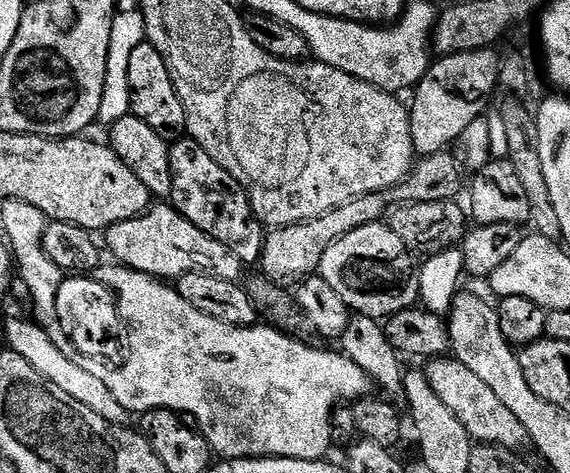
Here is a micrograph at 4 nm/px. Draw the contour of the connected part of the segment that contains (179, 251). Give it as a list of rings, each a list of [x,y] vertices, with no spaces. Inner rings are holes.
[[[168,204],[153,205],[136,218],[109,226],[106,237],[108,250],[116,257],[113,259],[119,265],[150,274],[157,280],[178,280],[184,274],[209,274],[215,278],[222,278],[227,274],[233,280],[241,277],[239,274],[242,263],[230,257],[225,246],[194,228],[181,216],[179,210]],[[227,266],[228,270],[224,270]]]

